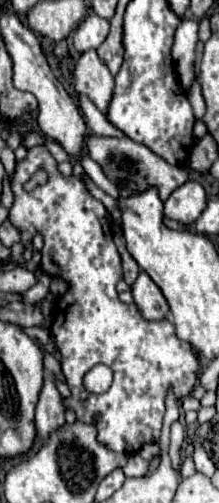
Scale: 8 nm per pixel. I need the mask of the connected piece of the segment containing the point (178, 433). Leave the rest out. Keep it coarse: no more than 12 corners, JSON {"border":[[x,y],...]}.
{"border":[[180,421],[172,425],[170,461],[172,469],[180,471],[180,451],[184,443],[184,427]]}

